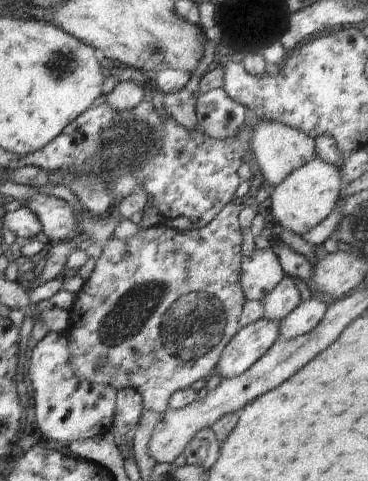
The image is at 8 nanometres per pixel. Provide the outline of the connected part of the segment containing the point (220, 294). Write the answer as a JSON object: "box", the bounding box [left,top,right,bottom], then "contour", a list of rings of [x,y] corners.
{"box":[67,200,246,414],"contour":[[[233,200],[229,201],[219,211],[219,214],[204,227],[198,226],[186,231],[180,231],[167,225],[153,225],[147,229],[139,227],[135,236],[128,239],[118,239],[113,236],[109,238],[102,248],[101,256],[96,260],[91,278],[85,280],[81,290],[76,292],[73,308],[69,311],[70,319],[67,334],[70,336],[70,364],[78,377],[89,382],[113,385],[117,391],[123,387],[134,388],[142,396],[144,410],[152,410],[163,414],[168,409],[170,396],[174,392],[189,388],[193,382],[197,382],[201,378],[208,380],[215,373],[215,368],[222,356],[223,349],[226,348],[229,341],[240,329],[239,318],[242,306],[246,302],[239,282],[240,260],[242,259],[240,252],[241,244],[243,244],[238,219],[239,207]]]}

